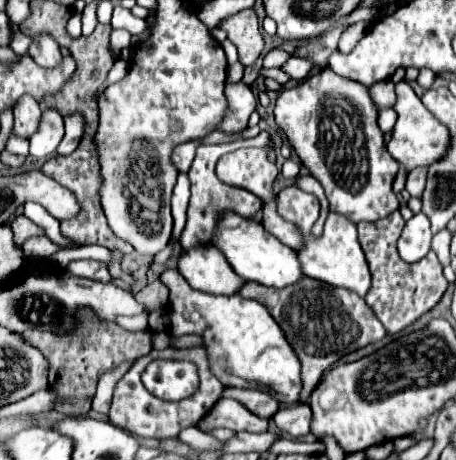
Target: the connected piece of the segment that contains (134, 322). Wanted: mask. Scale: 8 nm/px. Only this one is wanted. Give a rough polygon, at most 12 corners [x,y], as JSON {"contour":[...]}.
{"contour":[[148,309],[137,316],[118,316],[116,323],[128,330],[148,327]]}

